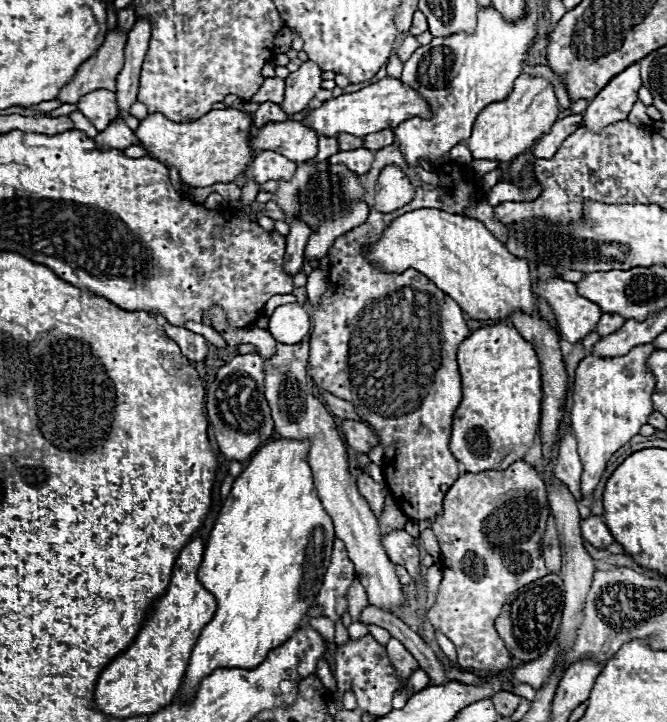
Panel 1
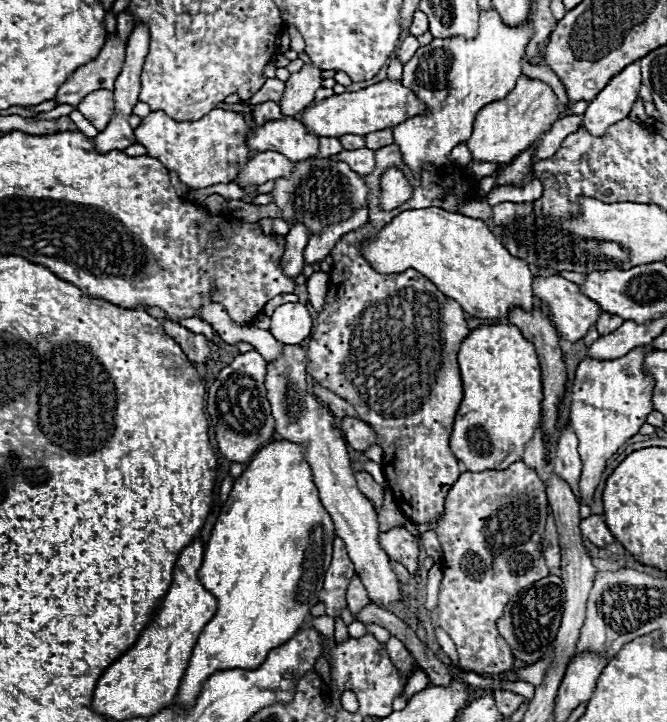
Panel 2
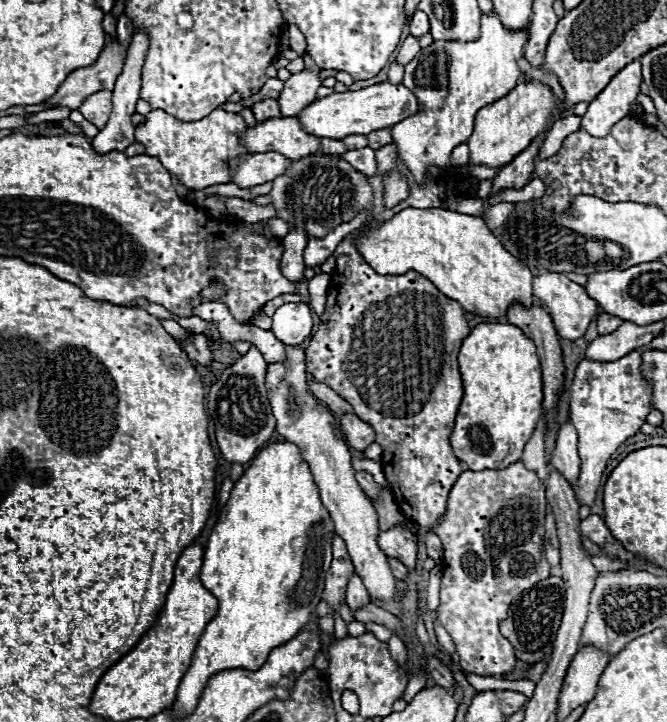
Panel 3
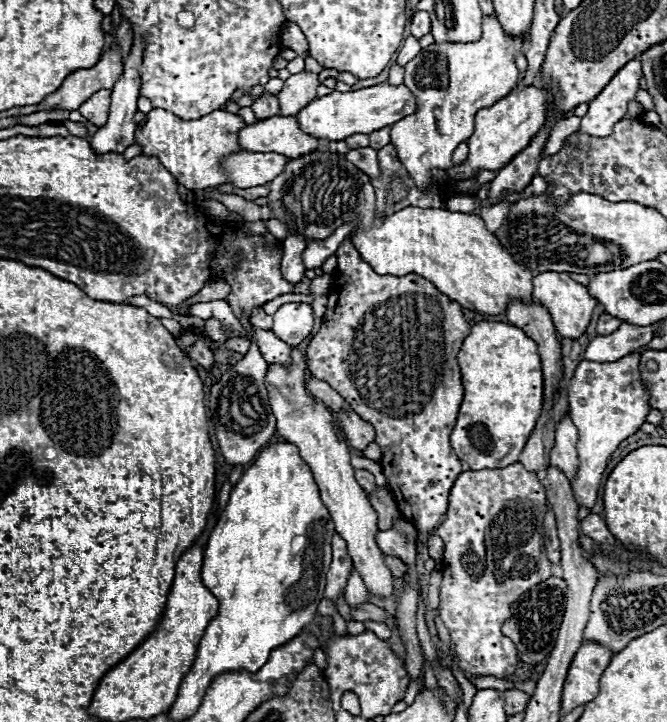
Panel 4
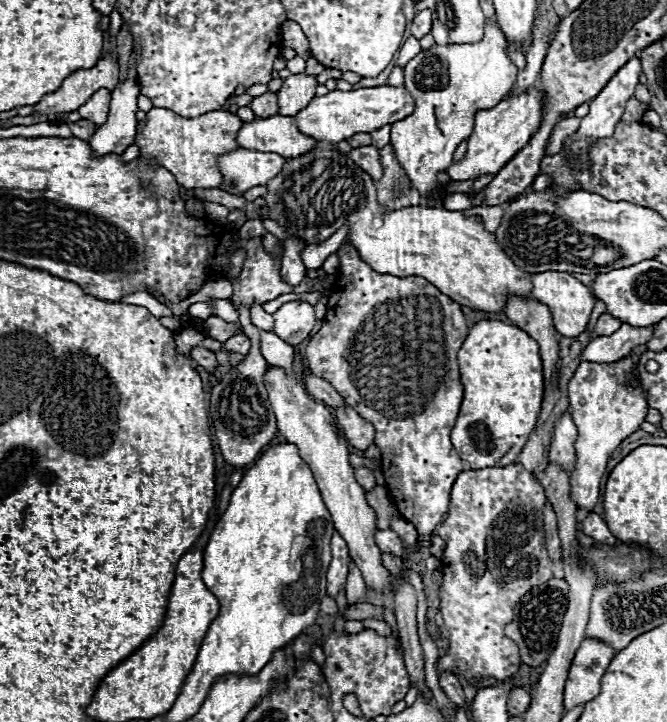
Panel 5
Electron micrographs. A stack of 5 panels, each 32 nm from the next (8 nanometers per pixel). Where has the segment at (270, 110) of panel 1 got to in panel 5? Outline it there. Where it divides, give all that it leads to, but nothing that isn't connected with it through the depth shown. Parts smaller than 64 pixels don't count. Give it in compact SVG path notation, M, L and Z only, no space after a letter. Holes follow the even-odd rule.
M266 92L262 96L256 96L250 104L252 112L258 116L258 118L268 118L268 116L274 116L278 114L278 102L276 102L276 94L274 92Z

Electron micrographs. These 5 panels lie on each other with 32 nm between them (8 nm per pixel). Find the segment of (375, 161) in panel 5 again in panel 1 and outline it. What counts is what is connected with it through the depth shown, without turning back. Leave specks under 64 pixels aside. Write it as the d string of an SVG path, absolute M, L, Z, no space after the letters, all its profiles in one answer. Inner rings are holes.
M356 148L356 150L348 150L348 152L338 152L338 154L332 154L328 158L328 164L344 164L348 166L354 174L364 174L368 172L368 164L372 164L372 158L374 154L366 148Z

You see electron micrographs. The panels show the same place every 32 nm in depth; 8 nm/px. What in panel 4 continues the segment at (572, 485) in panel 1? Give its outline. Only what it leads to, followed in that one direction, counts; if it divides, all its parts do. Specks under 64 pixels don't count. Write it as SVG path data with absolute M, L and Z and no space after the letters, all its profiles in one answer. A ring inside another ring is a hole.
M566 416L556 428L556 442L550 452L550 464L556 466L558 470L562 470L568 476L568 480L574 480L574 476L578 472L576 442L578 442L576 426L572 424L570 416Z

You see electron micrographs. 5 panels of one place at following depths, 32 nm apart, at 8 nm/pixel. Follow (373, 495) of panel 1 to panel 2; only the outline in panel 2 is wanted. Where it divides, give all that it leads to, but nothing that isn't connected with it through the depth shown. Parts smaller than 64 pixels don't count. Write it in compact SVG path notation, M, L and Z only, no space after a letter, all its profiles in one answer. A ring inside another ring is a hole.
M358 472L356 480L358 480L360 492L372 502L374 510L378 510L382 506L382 500L384 500L384 486L376 484L368 472Z

